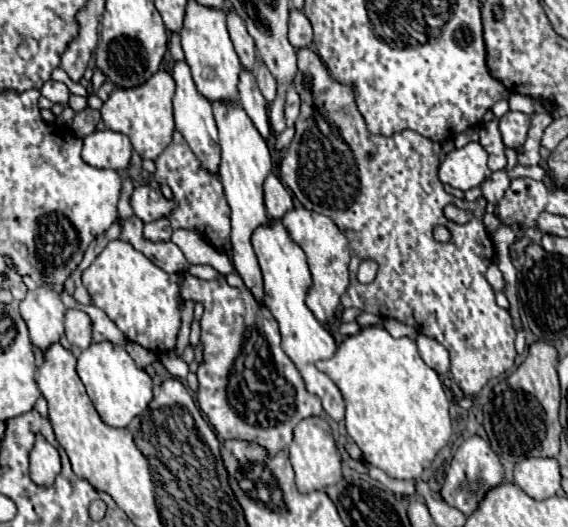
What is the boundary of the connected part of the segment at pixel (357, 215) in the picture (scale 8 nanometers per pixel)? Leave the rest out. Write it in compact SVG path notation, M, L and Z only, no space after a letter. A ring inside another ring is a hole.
M297 50L299 72L295 76L295 88L301 96L301 114L295 122L295 138L281 160L281 178L293 190L295 198L313 212L319 212L335 222L351 244L351 276L357 274L359 258L373 258L379 264L377 278L365 286L351 282L341 298L345 308L361 308L363 312L379 314L383 318L395 318L403 324L413 326L419 334L443 344L451 356L451 376L459 384L465 396L475 396L491 380L501 376L513 366L515 352L515 330L507 310L495 302L495 292L485 280L485 272L495 258L495 244L487 234L481 216L485 214L485 198L475 202L459 200L445 192L437 170L439 170L439 142L427 140L417 132L403 130L393 138L373 136L357 110L353 86L345 86L329 76L327 66L321 58L309 50ZM447 204L463 206L475 216L465 226L447 224L443 208ZM445 226L451 232L449 242L437 242L433 228Z

